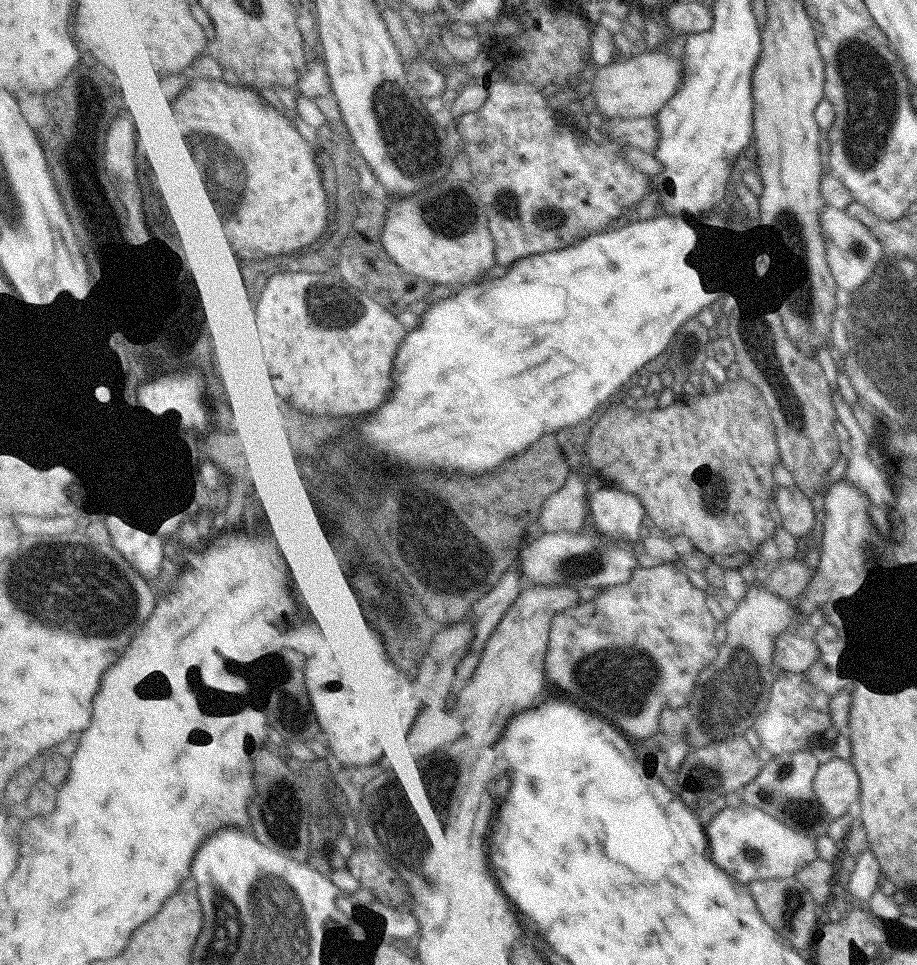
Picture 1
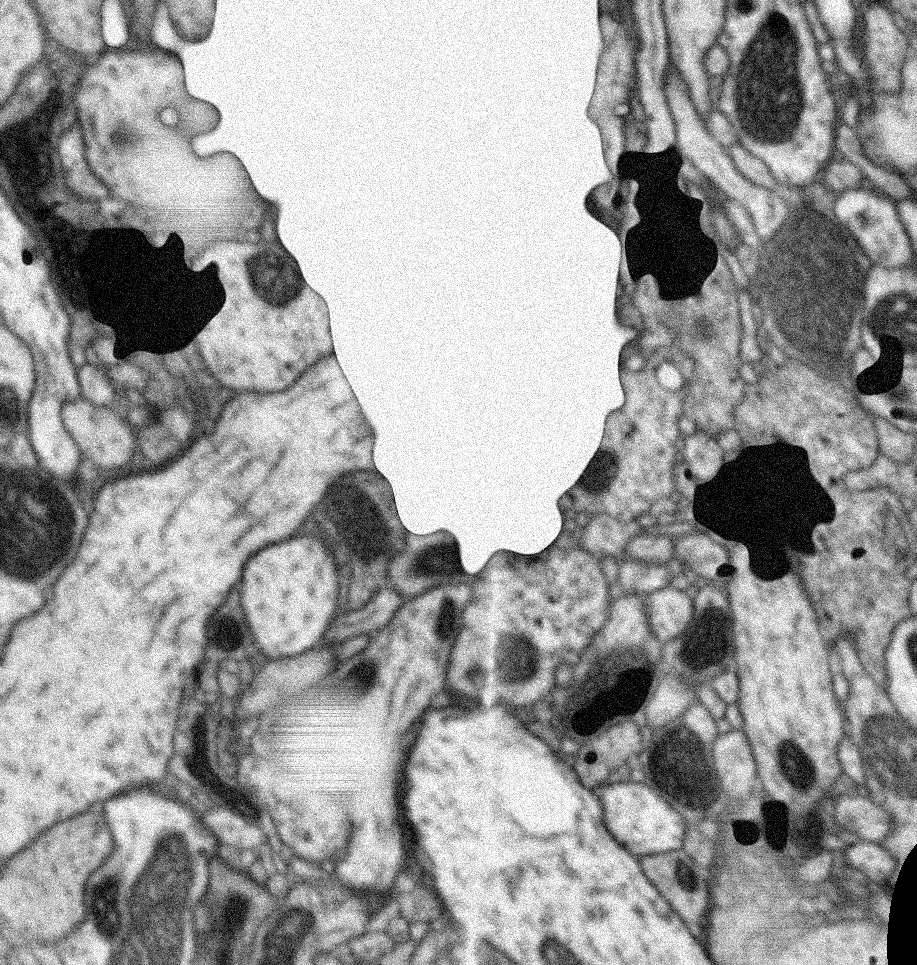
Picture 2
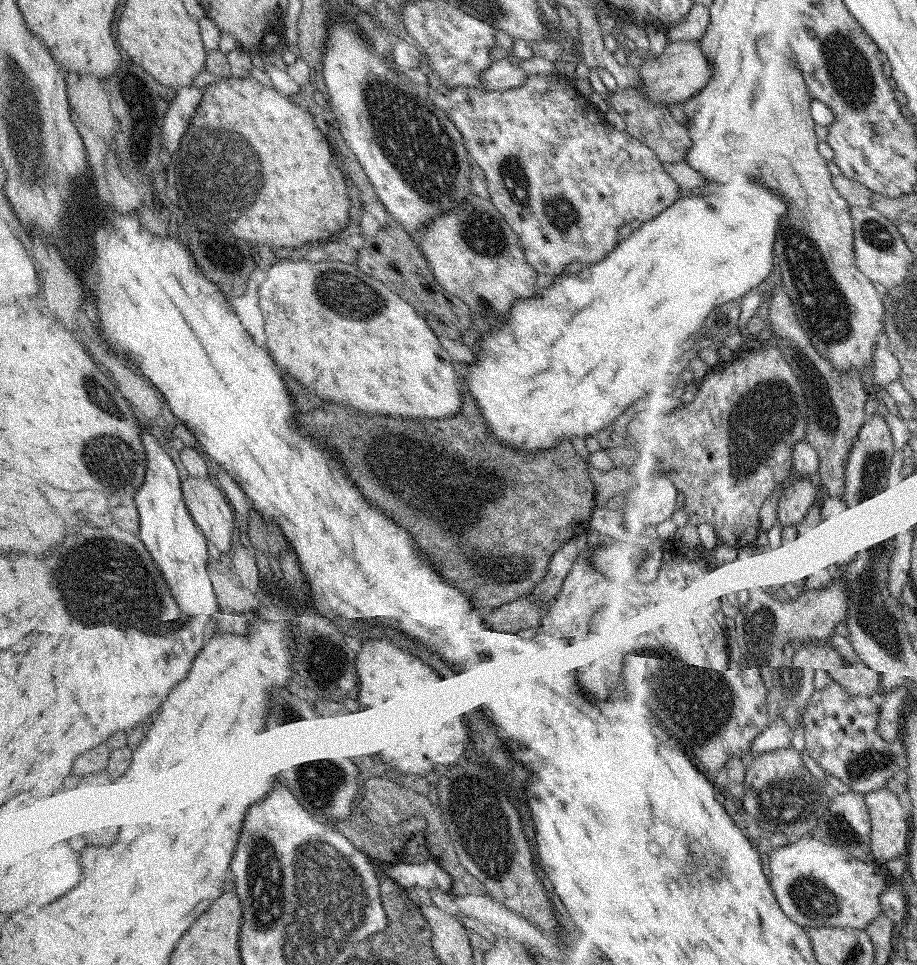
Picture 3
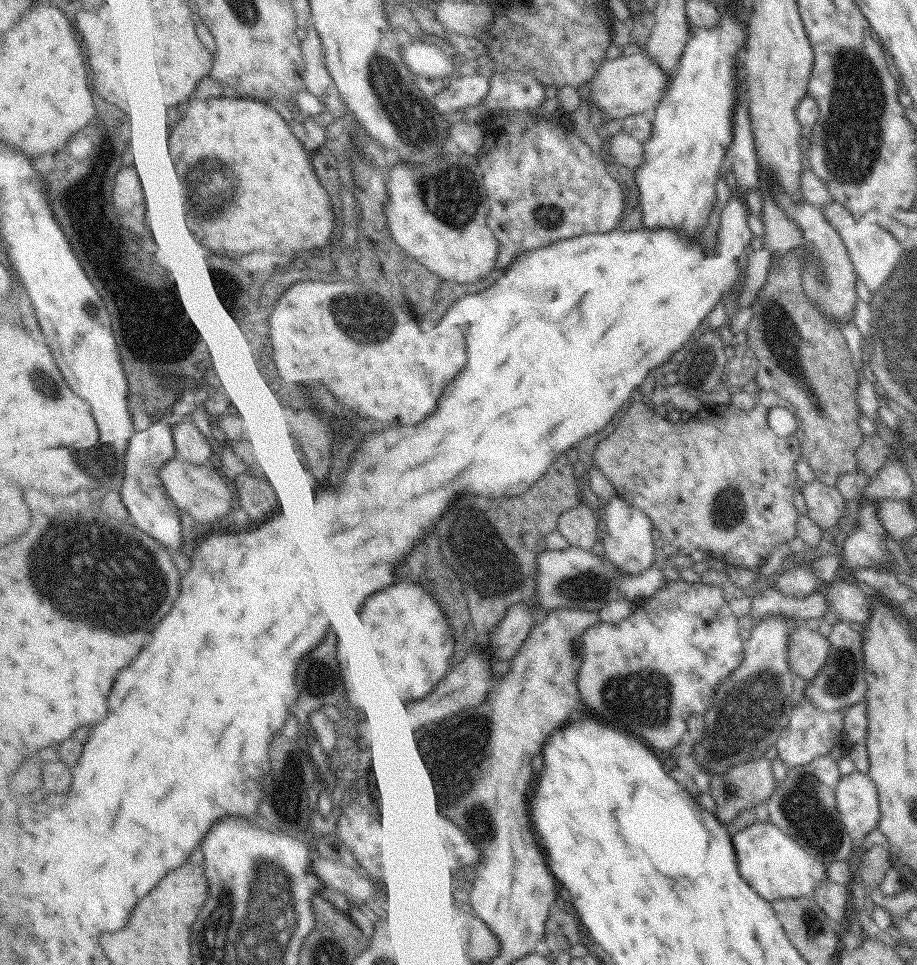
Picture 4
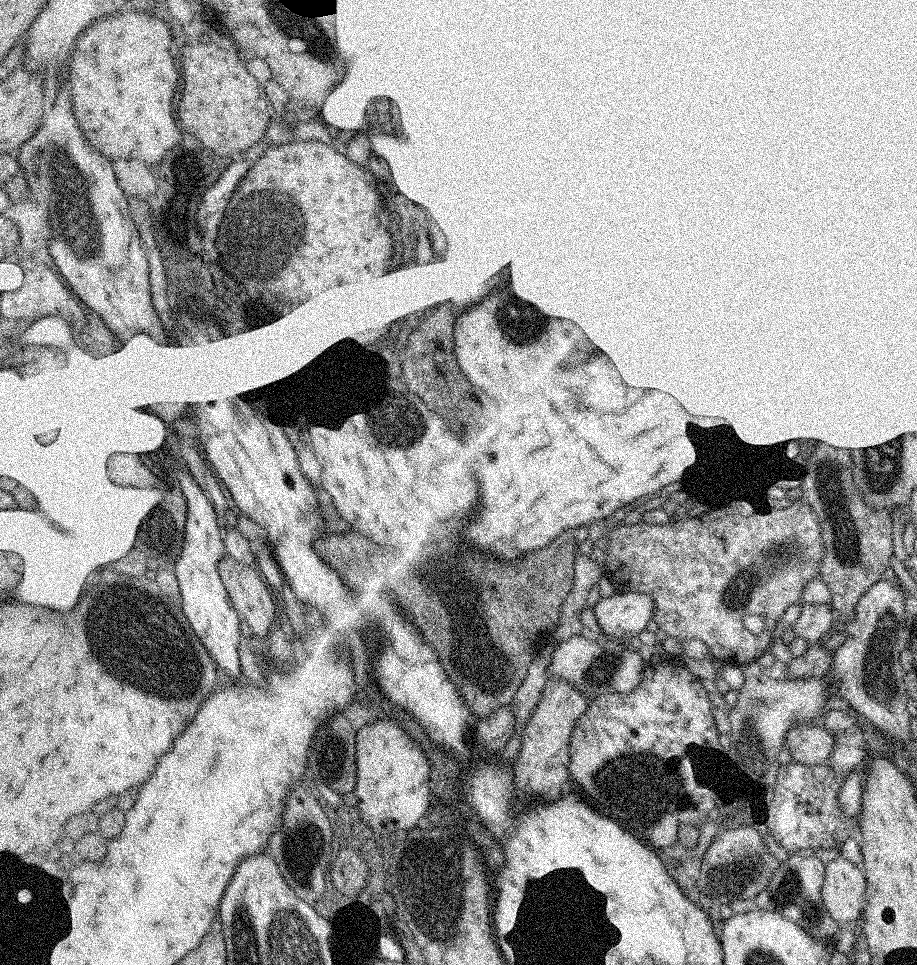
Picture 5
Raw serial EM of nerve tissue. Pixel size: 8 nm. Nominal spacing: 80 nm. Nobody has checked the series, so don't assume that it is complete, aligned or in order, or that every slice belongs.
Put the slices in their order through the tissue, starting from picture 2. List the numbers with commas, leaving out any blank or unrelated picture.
2, 4, 1, 5, 3

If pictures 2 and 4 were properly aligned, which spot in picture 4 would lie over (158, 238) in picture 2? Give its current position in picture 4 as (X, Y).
(243, 284)

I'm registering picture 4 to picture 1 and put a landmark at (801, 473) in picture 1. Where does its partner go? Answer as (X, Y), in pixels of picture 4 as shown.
(830, 475)

